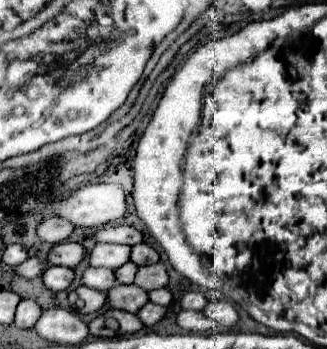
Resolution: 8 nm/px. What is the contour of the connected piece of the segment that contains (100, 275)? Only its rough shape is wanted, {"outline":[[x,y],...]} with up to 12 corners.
{"outline":[[86,268],[82,284],[108,292],[118,282],[110,268]]}

